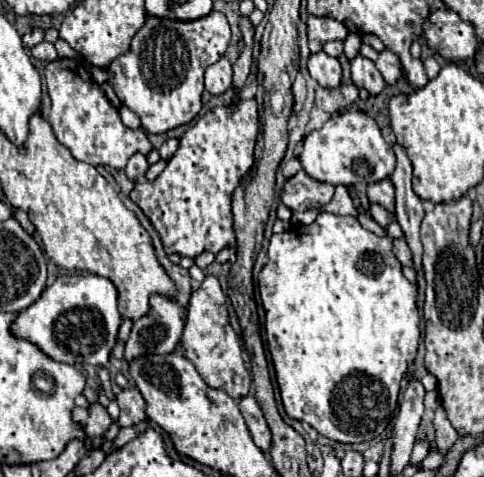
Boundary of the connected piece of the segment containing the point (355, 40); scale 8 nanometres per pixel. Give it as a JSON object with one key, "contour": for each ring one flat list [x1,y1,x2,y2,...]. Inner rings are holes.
{"contour":[[349,35,349,37,345,39,345,55,347,55,349,59,353,59,353,57,359,53,359,45,361,45,361,37]]}

